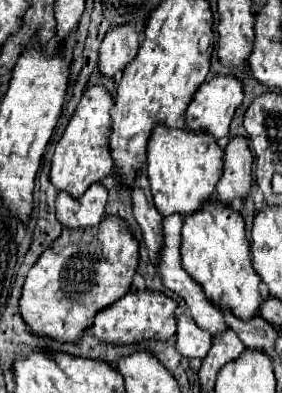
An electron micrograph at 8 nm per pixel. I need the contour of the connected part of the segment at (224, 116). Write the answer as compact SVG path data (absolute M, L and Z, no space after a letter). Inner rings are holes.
M212 77L202 83L186 111L186 127L190 131L206 131L214 139L228 135L234 111L244 99L242 85L236 77Z

